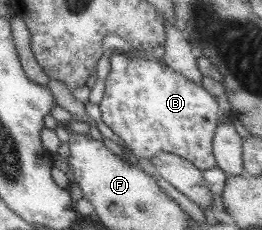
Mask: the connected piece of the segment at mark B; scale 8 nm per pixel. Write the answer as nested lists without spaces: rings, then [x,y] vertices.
[[[108,54],[109,72],[98,106],[103,122],[134,156],[149,160],[158,153],[184,158],[198,170],[216,167],[211,152],[219,106],[201,83],[190,82],[160,60]]]

